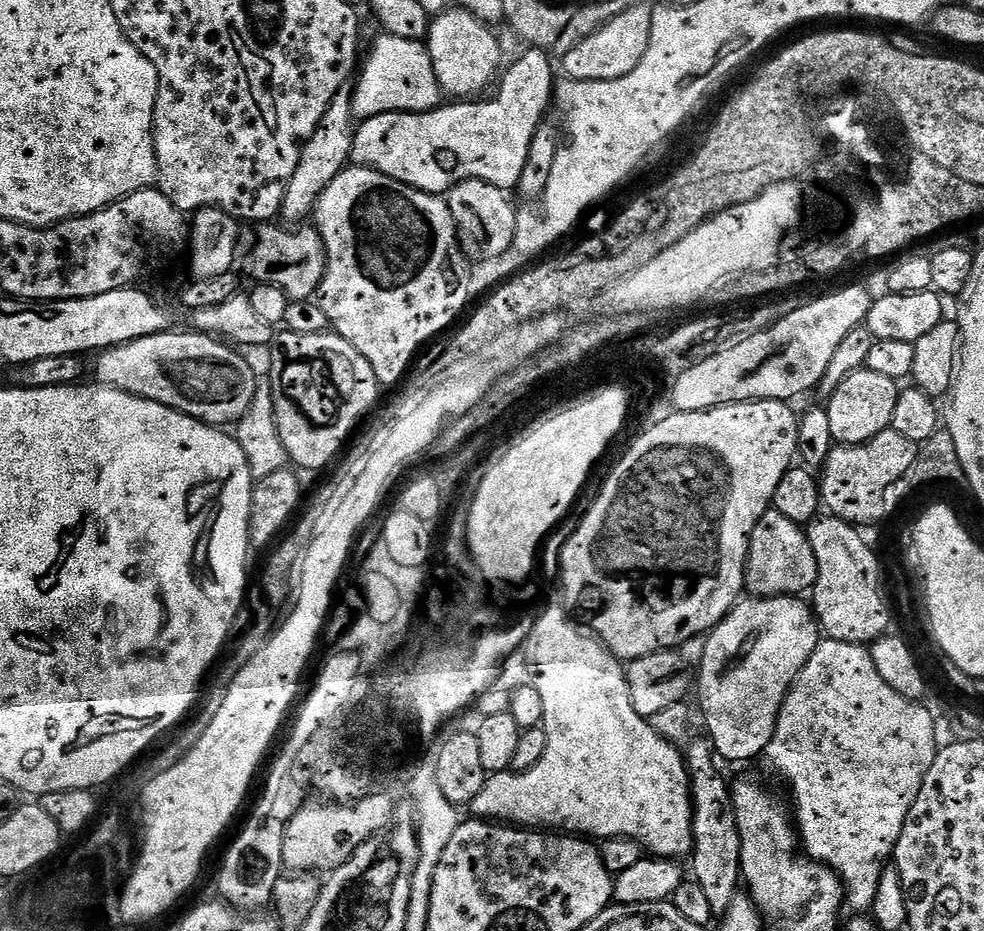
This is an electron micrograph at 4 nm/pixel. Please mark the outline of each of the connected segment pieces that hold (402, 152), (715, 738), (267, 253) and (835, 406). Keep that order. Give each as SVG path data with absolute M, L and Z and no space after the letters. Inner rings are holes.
M529 47L524 51L528 52L522 53L516 65L499 77L500 89L489 100L472 98L467 102L444 102L428 112L386 112L361 119L355 125L356 158L352 164L357 168L372 168L411 188L436 195L447 195L458 182L466 180L490 182L507 192L517 189L522 170L526 170L530 142L534 142L534 134L545 123L548 103L551 105L554 100L552 60L548 57L551 55L543 48Z
M783 594L777 596L765 596L763 598L741 599L736 607L707 633L703 641L704 653L700 656L700 668L698 664L698 692L700 688L700 700L704 703L704 720L708 723L707 735L710 737L715 751L721 757L725 756L728 760L752 760L756 755L767 753L768 743L772 740L772 735L776 729L776 718L780 715L785 698L788 697L788 691L792 689L792 683L800 677L800 672L806 666L808 659L814 654L814 650L819 646L822 639L822 628L818 623L818 617L814 611L813 605L808 604L796 594Z
M264 222L259 225L256 232L256 241L252 244L252 249L248 252L248 260L252 263L253 281L262 284L273 284L281 288L288 296L289 301L310 300L320 291L320 283L326 274L328 265L328 251L324 249L324 243L315 227L300 228L304 226L284 226L279 228L279 223Z
M867 366L852 372L834 390L834 394L827 397L826 407L830 414L830 434L833 441L839 444L864 444L876 435L892 427L894 406L898 406L901 389L897 381L886 374L870 370Z

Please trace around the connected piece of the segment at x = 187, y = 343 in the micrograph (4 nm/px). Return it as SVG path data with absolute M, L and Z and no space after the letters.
M195 330L176 331L159 332L103 349L95 357L95 379L123 392L177 408L179 412L191 413L213 426L224 426L227 420L239 421L256 392L255 374L249 362L223 339Z

